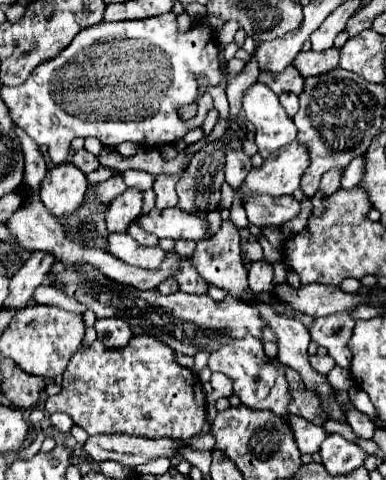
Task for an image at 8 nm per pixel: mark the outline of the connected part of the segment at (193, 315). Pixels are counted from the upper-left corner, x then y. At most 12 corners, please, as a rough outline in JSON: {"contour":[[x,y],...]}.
{"contour":[[55,262],[55,288],[175,352],[261,338],[259,314],[207,294],[123,286]]}

